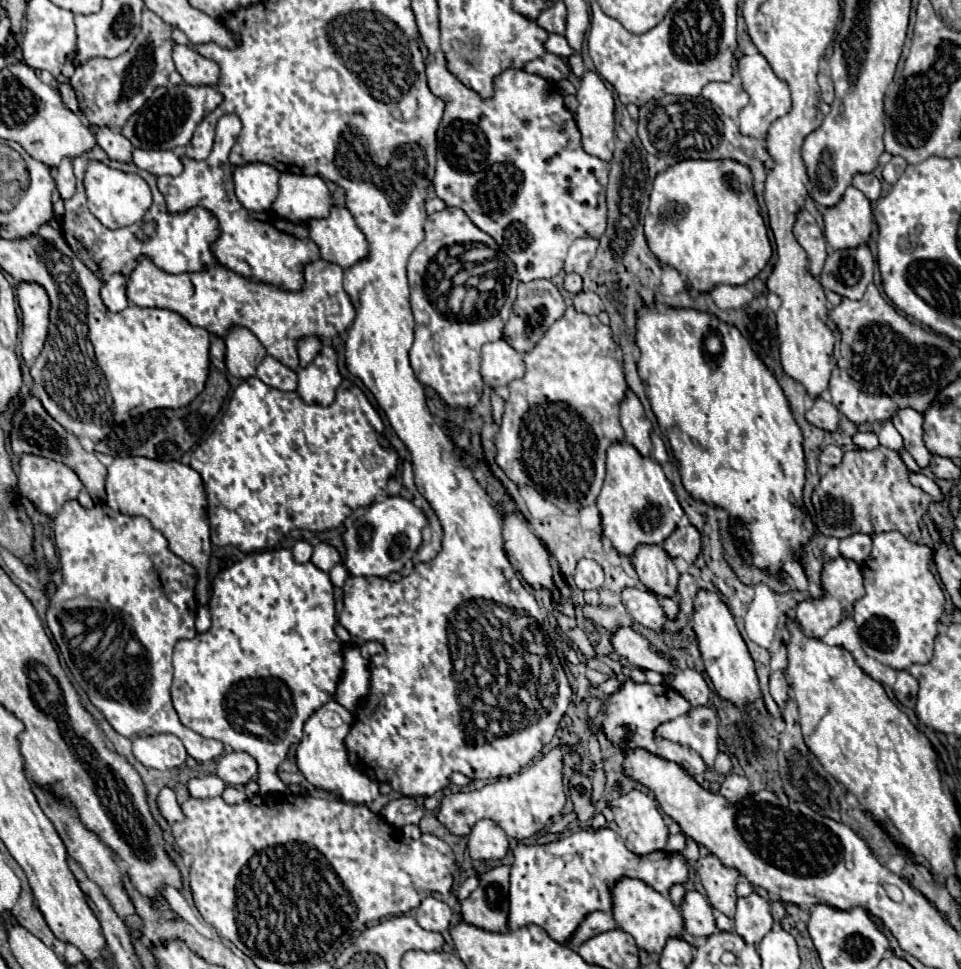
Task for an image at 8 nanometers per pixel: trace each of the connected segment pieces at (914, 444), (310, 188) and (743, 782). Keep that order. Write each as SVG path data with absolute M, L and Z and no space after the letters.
M902 408L896 416L892 416L892 424L904 438L904 448L912 454L916 464L920 468L926 468L930 464L932 454L924 446L922 440L922 414L914 408Z
M280 174L280 194L274 212L290 222L308 222L312 218L328 216L332 206L330 190L320 176Z
M726 774L720 784L720 794L730 802L742 800L744 796L748 796L748 778L738 774Z

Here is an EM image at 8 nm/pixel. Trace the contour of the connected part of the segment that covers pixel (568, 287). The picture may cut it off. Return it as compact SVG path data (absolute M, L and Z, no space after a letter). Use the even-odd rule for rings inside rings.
M566 274L566 278L564 278L564 290L572 292L572 294L580 292L582 290L582 278L578 274Z

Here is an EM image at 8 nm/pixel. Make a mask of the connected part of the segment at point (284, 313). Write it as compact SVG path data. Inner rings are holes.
M142 258L138 268L128 280L128 300L136 306L156 306L172 310L184 316L192 326L208 330L212 336L226 338L228 330L242 326L248 328L266 348L268 356L280 360L290 370L300 368L298 360L298 340L316 336L320 340L330 340L344 332L356 316L348 294L342 288L344 272L338 264L316 260L306 266L306 284L300 292L284 292L270 284L250 282L236 272L214 264L206 272L190 274L166 274L156 268L152 260Z

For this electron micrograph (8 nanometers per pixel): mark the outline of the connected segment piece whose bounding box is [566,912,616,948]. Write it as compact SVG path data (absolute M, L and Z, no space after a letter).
M590 912L590 914L584 916L584 920L580 922L580 926L574 930L574 934L566 942L566 946L578 948L588 938L592 938L592 936L596 936L600 932L614 930L614 928L616 928L616 922L612 920L610 912Z

